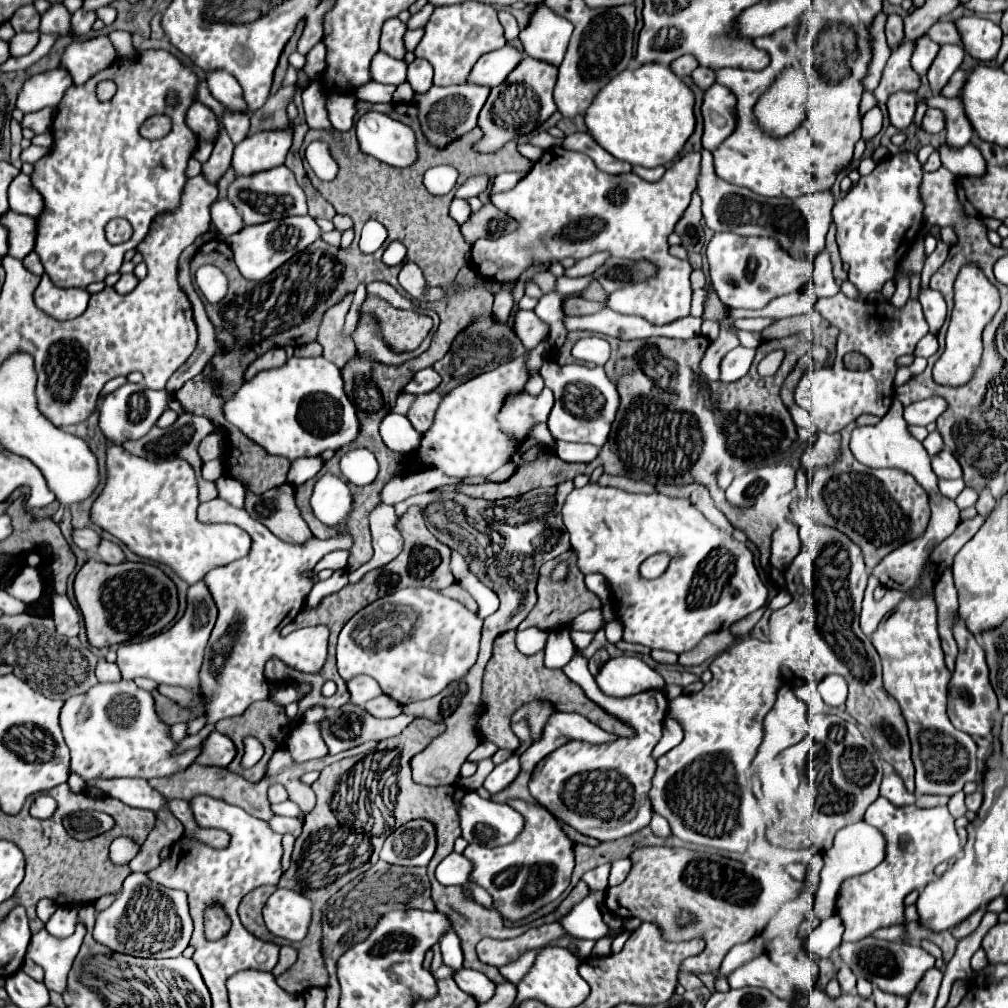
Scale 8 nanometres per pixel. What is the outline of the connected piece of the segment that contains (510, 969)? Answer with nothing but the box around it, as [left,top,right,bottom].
[500,950,538,984]

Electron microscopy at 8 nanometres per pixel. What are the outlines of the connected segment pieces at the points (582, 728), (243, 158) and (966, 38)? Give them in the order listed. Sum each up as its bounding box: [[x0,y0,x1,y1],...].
[[520,712,618,774],[232,126,292,176],[956,16,1002,62]]

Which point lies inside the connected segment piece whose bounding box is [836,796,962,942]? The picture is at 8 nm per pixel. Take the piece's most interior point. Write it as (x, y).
(917, 840)

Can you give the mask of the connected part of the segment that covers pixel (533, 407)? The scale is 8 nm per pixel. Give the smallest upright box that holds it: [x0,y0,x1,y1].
[498,388,554,440]

